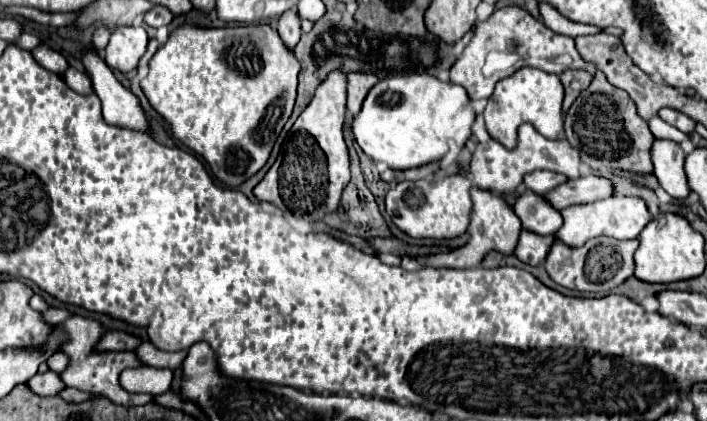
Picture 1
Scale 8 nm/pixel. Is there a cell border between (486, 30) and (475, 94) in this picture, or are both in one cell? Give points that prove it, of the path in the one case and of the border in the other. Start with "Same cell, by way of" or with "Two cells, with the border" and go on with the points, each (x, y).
Same cell, by way of (476, 68), (479, 93)

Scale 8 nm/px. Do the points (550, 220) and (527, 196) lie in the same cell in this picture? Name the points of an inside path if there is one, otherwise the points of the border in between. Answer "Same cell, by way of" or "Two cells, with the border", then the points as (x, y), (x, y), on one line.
Same cell, by way of (551, 219)

